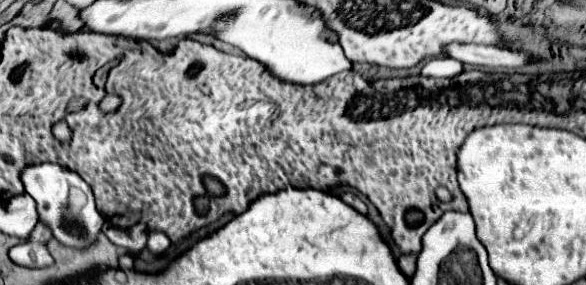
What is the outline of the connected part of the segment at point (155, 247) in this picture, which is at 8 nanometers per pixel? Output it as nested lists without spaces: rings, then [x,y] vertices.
[[[152,232],[152,234],[148,236],[148,250],[150,250],[152,254],[162,254],[168,246],[170,246],[170,240],[168,240],[164,234]]]

